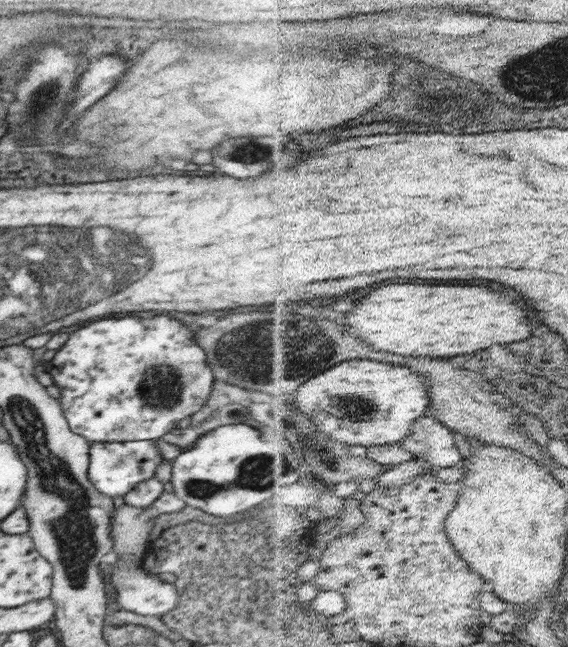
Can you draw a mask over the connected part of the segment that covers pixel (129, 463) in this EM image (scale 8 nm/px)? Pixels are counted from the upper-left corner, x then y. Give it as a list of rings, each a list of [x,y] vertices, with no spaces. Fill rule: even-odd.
[[[155,441],[91,443],[88,467],[90,482],[104,496],[112,499],[119,496],[124,497],[134,486],[154,477],[156,467],[164,461],[158,447],[154,444]]]

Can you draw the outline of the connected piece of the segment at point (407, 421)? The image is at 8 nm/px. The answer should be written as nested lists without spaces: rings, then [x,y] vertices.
[[[352,359],[306,382],[298,391],[297,403],[306,417],[314,416],[314,422],[324,432],[342,442],[362,444],[362,446],[403,443],[404,439],[412,434],[420,417],[428,415],[431,410],[430,384],[432,383],[429,376],[418,375],[407,367],[370,359]]]

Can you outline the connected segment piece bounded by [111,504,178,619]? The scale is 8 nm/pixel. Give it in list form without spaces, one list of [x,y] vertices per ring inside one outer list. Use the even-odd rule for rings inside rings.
[[[125,504],[113,512],[111,529],[113,538],[113,551],[117,560],[111,564],[111,585],[116,589],[117,604],[124,610],[142,614],[142,616],[158,616],[166,618],[178,604],[178,594],[174,584],[162,581],[157,575],[145,571],[139,565],[143,561],[144,550],[149,543],[149,536],[153,529],[154,517],[150,516],[144,508],[134,508]]]

